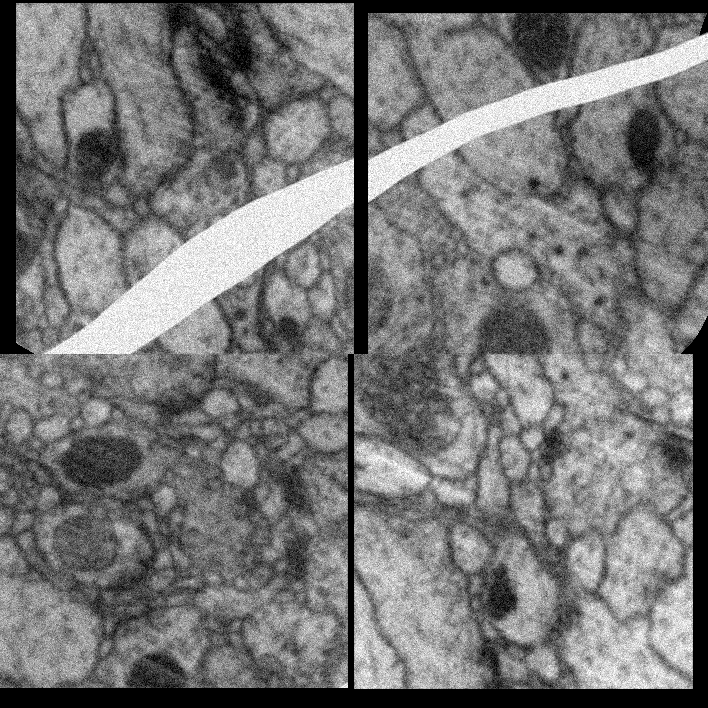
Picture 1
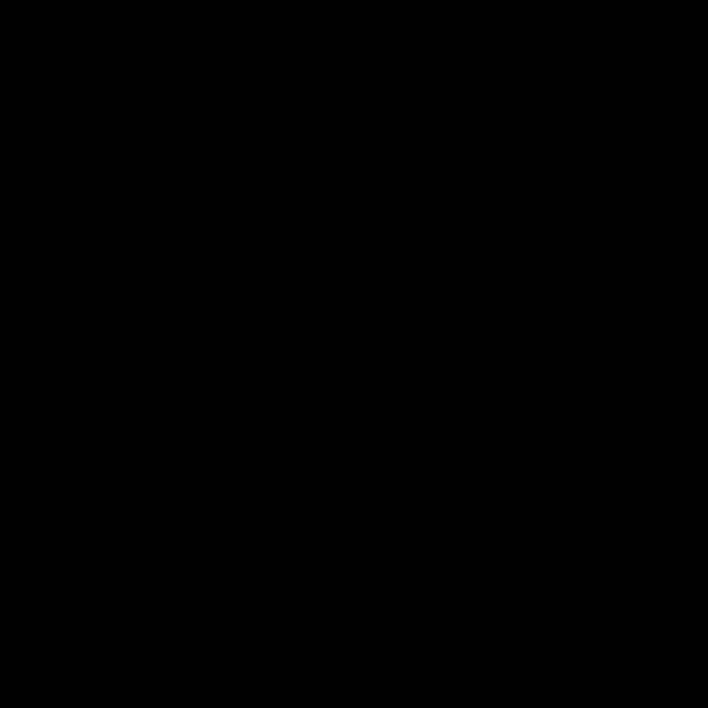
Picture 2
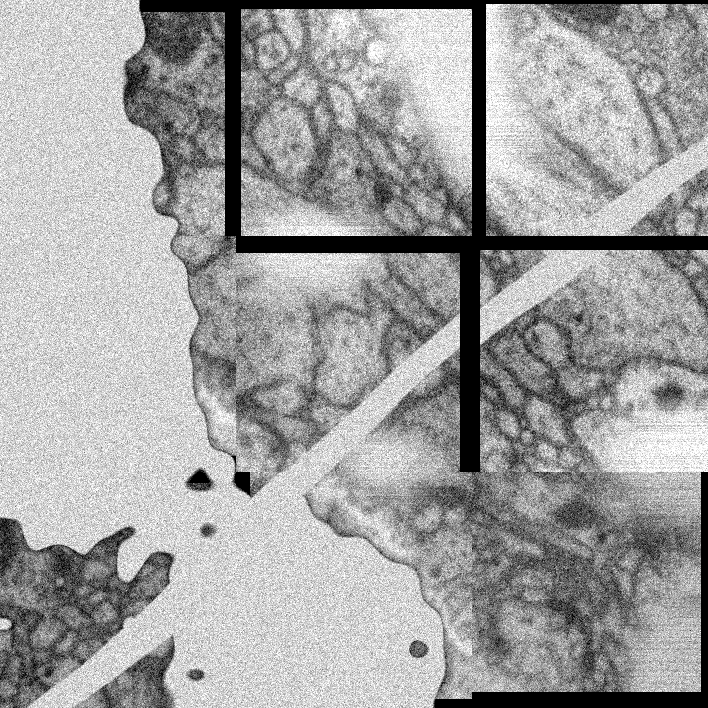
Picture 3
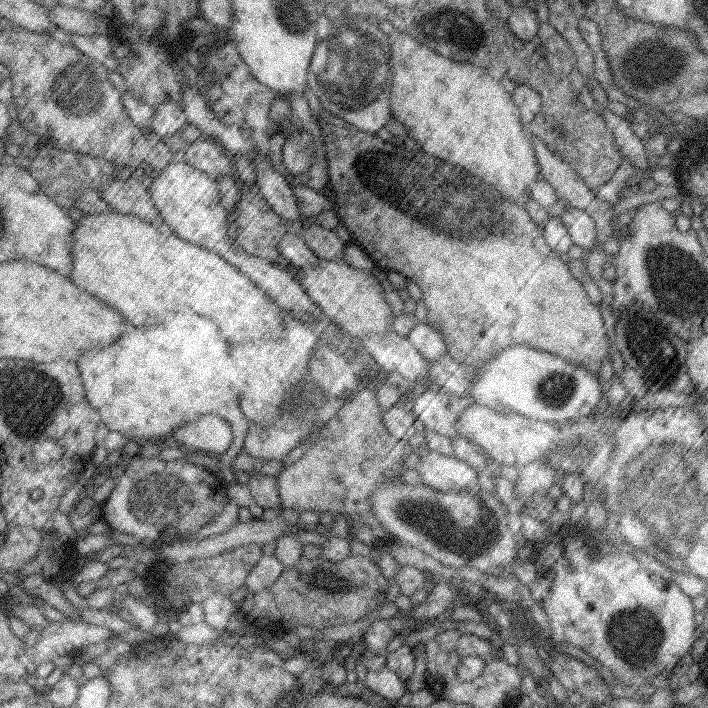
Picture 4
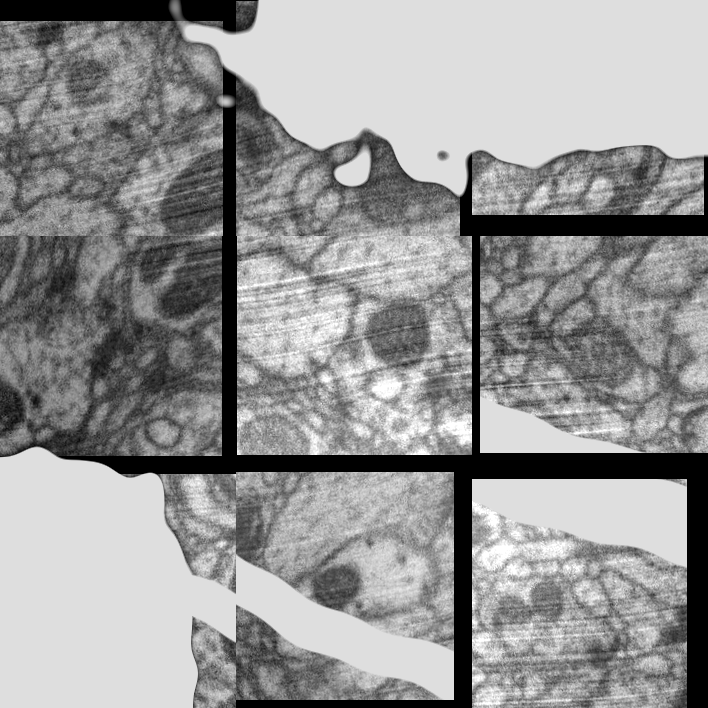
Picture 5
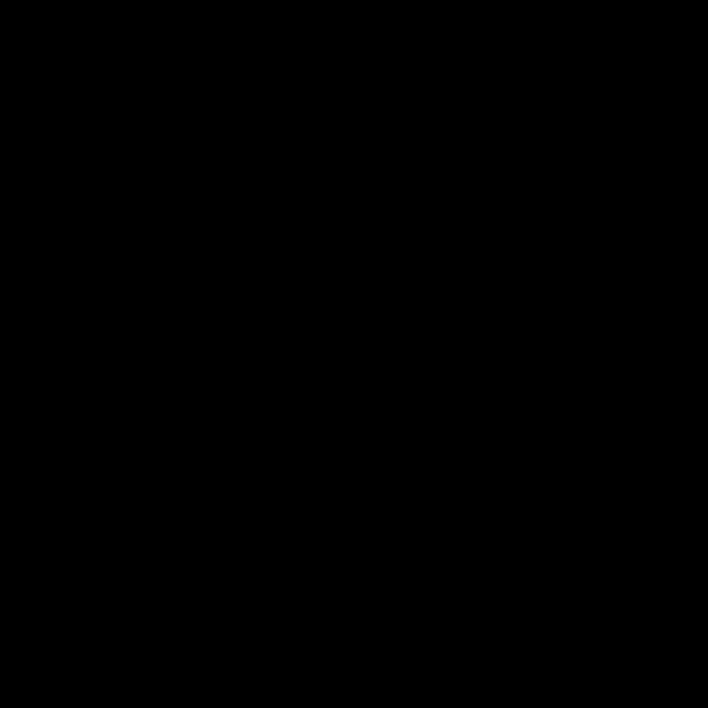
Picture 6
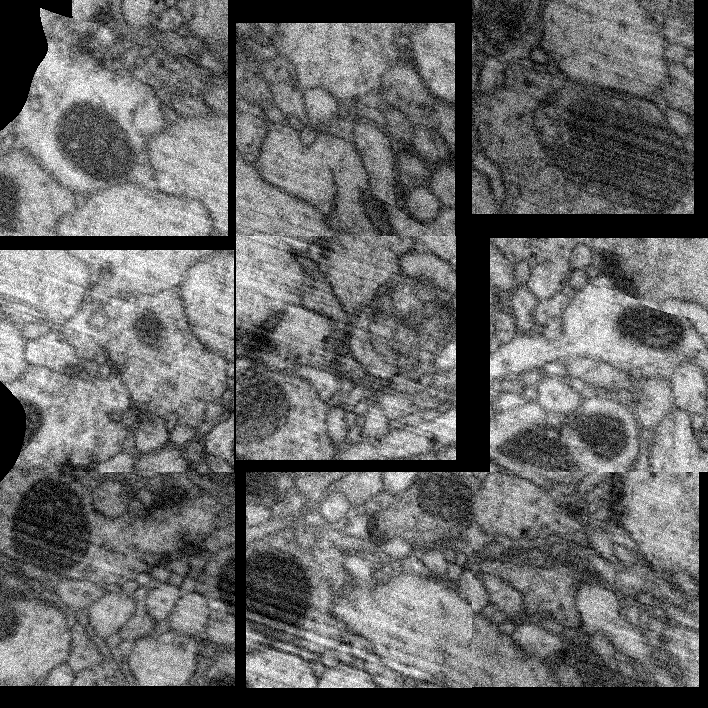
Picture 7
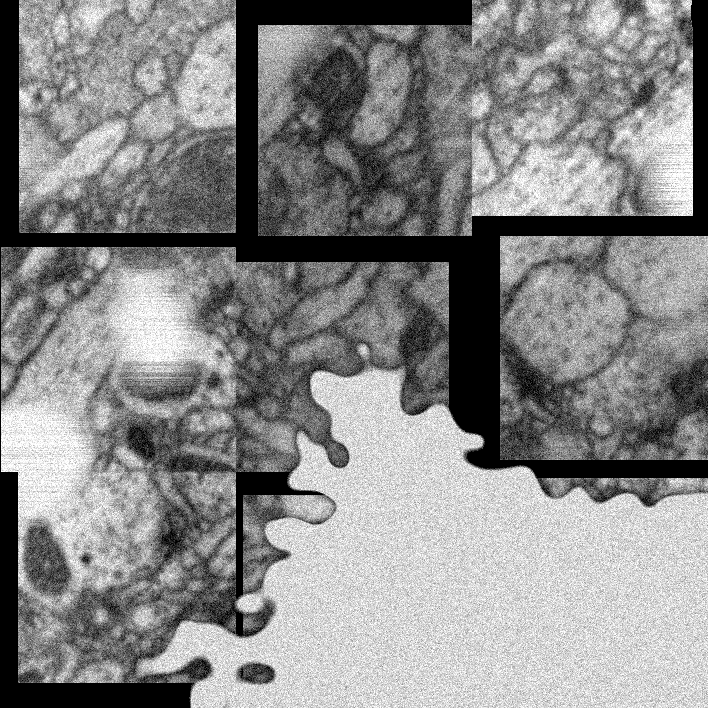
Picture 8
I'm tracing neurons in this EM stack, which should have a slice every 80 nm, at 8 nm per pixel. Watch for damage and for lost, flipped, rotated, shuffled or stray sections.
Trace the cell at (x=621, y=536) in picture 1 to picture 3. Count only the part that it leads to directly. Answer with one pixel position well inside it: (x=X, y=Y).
(x=353, y=370)

